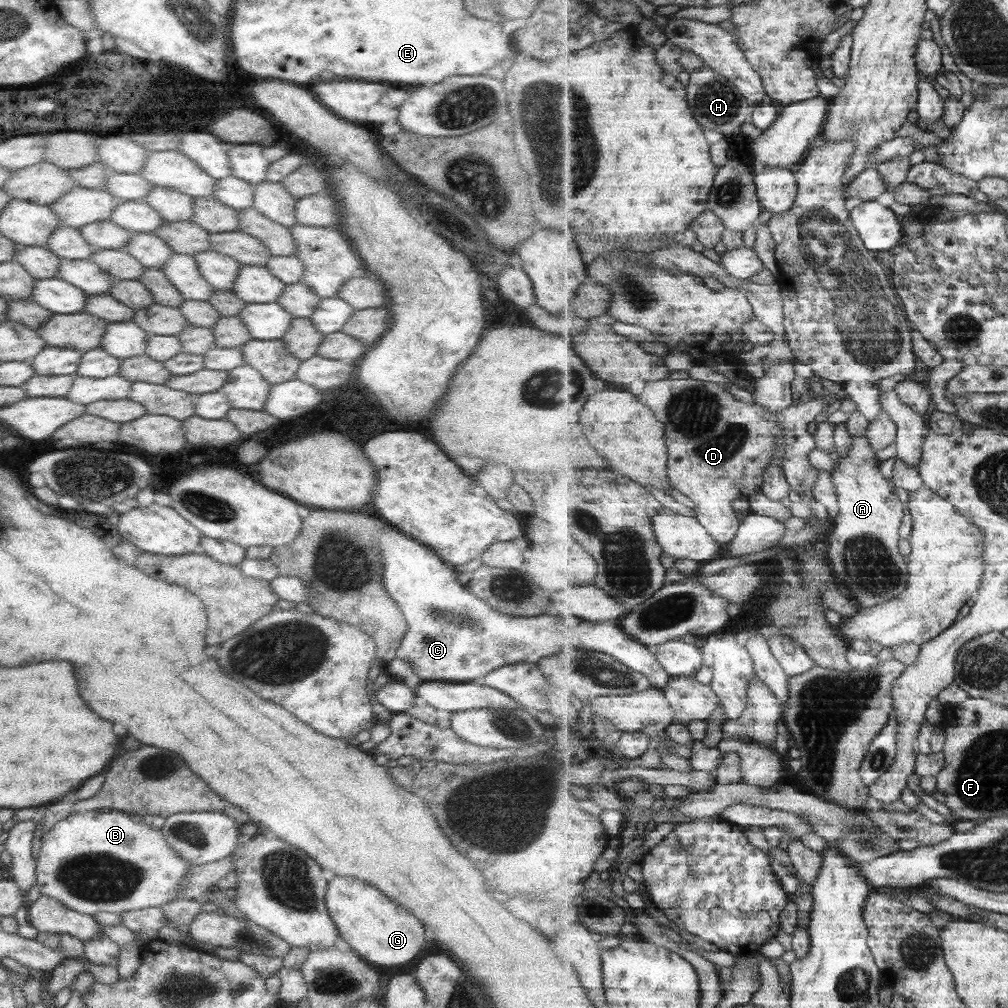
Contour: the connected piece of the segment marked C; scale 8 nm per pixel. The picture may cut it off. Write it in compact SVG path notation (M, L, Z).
M388 524L376 538L378 556L383 560L383 588L396 601L406 622L406 631L399 641L394 658L410 664L411 670L422 682L437 680L447 683L470 682L485 676L494 668L518 662L536 663L539 659L557 654L560 650L578 648L604 652L637 672L646 674L652 686L665 690L672 676L663 668L658 656L646 644L638 641L622 628L620 622L589 622L578 616L553 616L546 612L529 618L509 616L493 610L484 600L479 600L465 586L460 585L456 575L458 569L443 562L430 548L421 546L400 531L391 530Z

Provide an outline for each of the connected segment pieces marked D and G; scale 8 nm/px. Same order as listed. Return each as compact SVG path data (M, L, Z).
M663 379L645 384L643 394L639 396L656 414L659 420L666 424L666 439L670 456L668 477L674 488L687 496L695 504L696 517L720 543L726 544L737 534L741 519L730 514L732 506L738 501L747 501L756 492L762 490L764 474L772 458L776 454L778 442L786 442L784 459L780 462L783 472L792 486L792 490L808 495L819 478L820 470L810 461L810 452L816 449L817 441L809 434L809 424L819 416L827 404L823 395L807 396L798 400L793 406L774 413L757 402L742 402L727 392L725 387L715 382L685 379Z
M334 876L327 883L324 903L338 936L347 942L349 950L371 966L387 970L407 968L427 951L428 937L419 920L356 878Z

